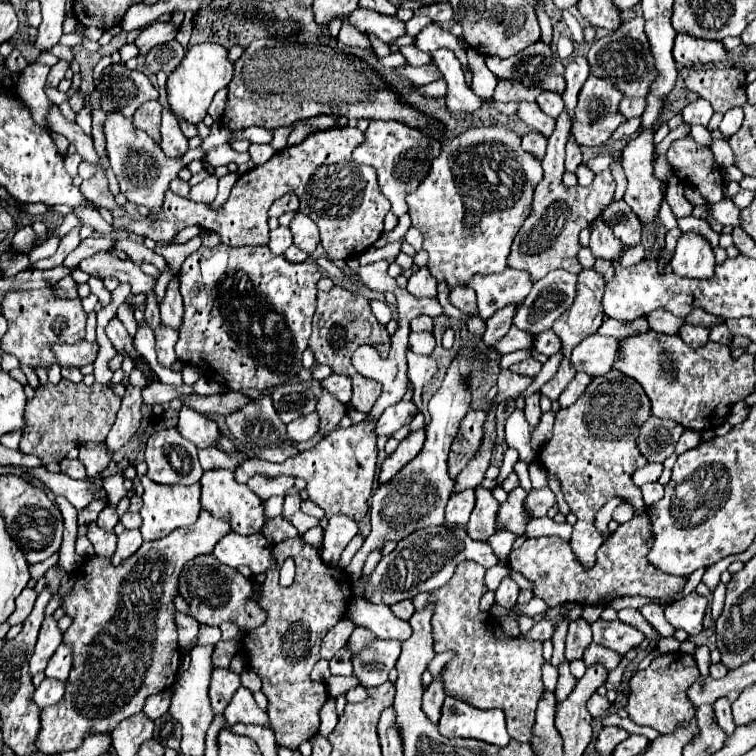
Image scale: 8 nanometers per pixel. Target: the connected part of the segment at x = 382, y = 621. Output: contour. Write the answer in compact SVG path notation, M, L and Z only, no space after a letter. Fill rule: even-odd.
M360 595L352 599L350 613L356 627L368 627L380 639L406 641L412 635L412 627L408 627L408 621L398 619L388 605L368 603L368 599L360 599Z

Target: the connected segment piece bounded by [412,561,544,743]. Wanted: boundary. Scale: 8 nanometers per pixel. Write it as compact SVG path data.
M464 561L456 567L454 577L444 587L430 593L420 593L412 601L416 611L422 611L428 605L434 611L434 651L456 651L456 657L446 665L444 671L446 693L464 699L478 709L502 709L506 713L510 737L530 743L536 703L544 691L540 673L544 663L542 643L508 637L492 615L480 613L478 601L486 593L484 573L486 569L478 563Z

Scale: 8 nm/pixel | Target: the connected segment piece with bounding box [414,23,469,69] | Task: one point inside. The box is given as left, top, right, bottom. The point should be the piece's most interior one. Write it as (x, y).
(432, 37)

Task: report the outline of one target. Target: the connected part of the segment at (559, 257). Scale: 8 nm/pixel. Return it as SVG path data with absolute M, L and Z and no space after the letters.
M566 111L560 113L556 119L554 133L548 137L548 151L542 159L544 179L534 189L534 201L532 201L532 213L520 227L514 243L512 253L508 259L508 267L524 269L530 273L532 281L542 279L546 273L562 267L570 273L580 273L584 267L578 261L580 251L580 231L602 213L602 209L614 199L614 177L610 171L604 171L594 177L592 185L588 187L564 187L562 177L565 172L565 146L569 138L570 119Z

